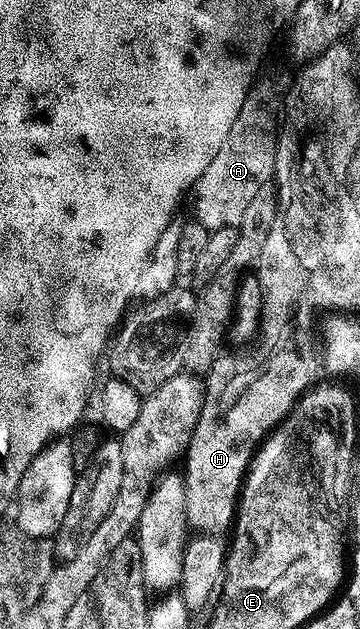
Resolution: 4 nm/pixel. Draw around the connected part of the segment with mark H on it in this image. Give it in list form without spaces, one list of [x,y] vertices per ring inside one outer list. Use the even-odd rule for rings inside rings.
[[[289,348],[268,362],[267,371],[256,374],[248,386],[235,395],[236,399],[229,404],[220,422],[207,426],[206,421],[199,421],[188,442],[188,459],[184,462],[182,477],[185,516],[193,531],[220,536],[233,525],[237,501],[258,447],[292,411],[300,395],[312,386],[309,377],[314,376],[313,359],[300,359],[297,351]]]

